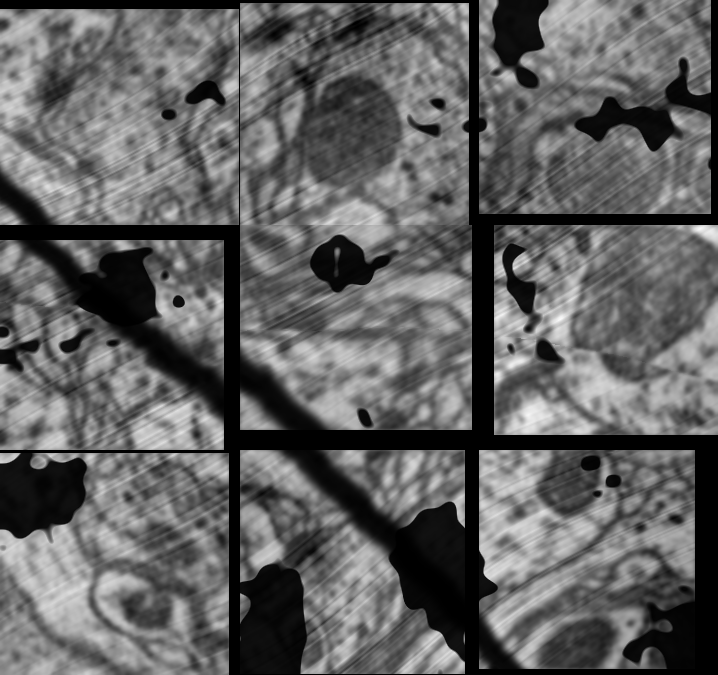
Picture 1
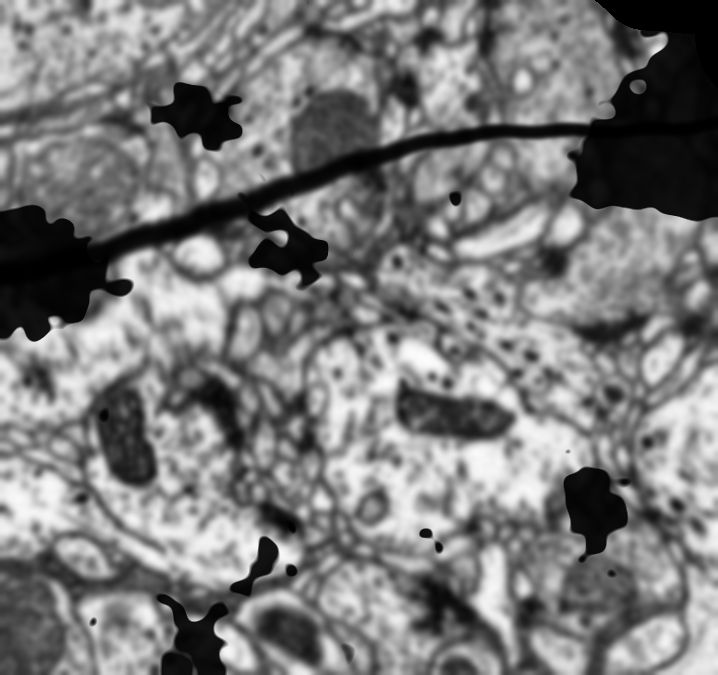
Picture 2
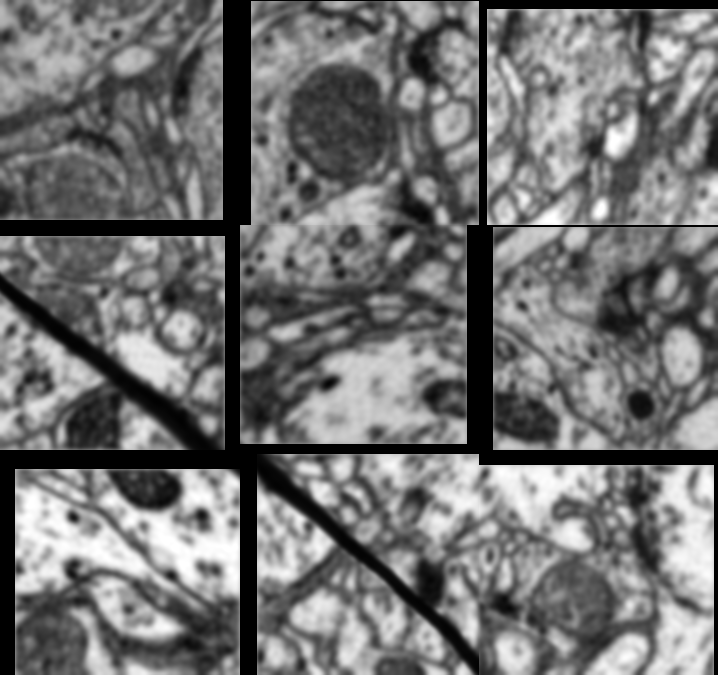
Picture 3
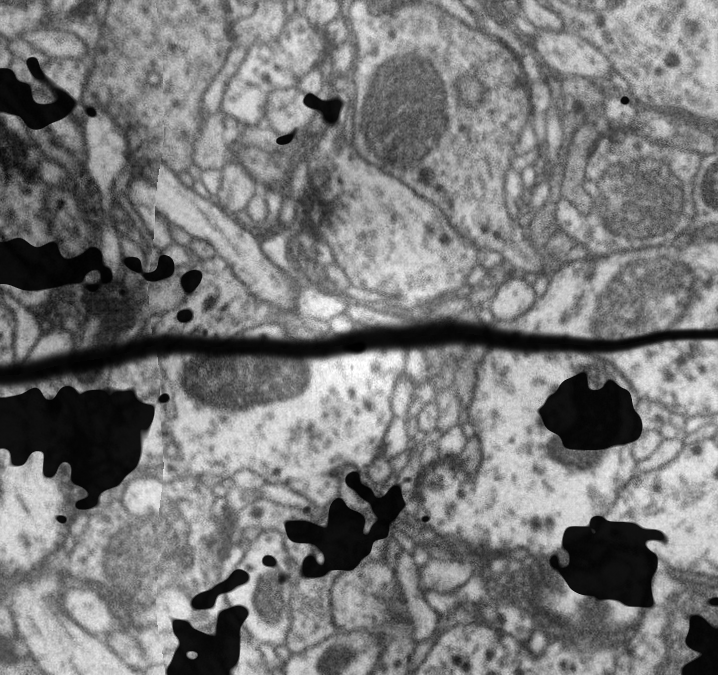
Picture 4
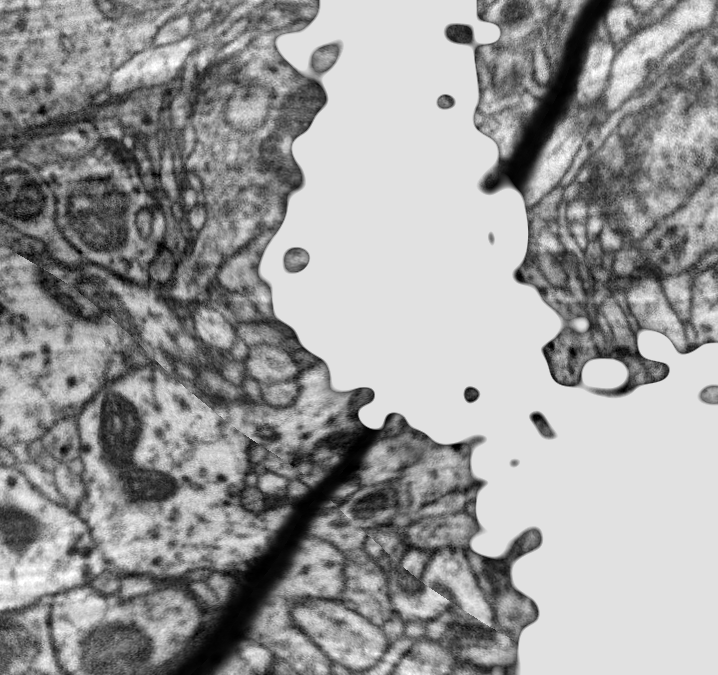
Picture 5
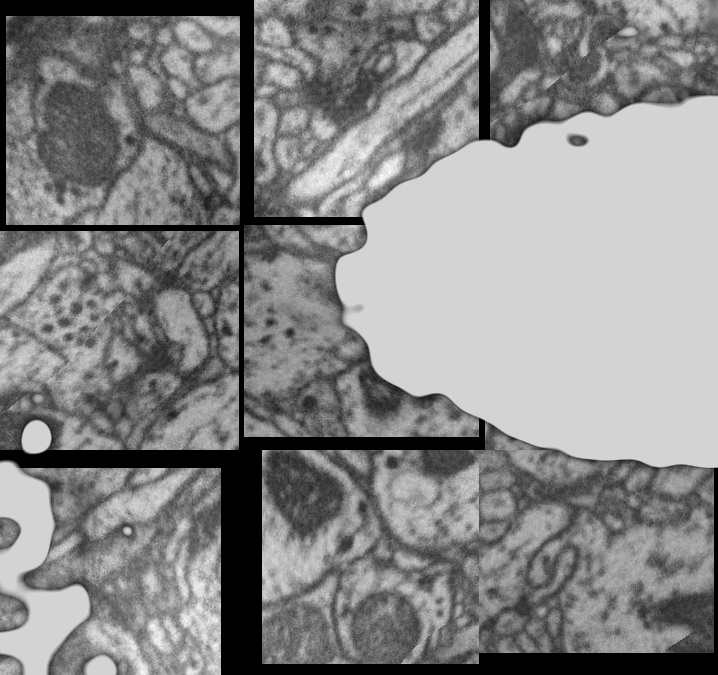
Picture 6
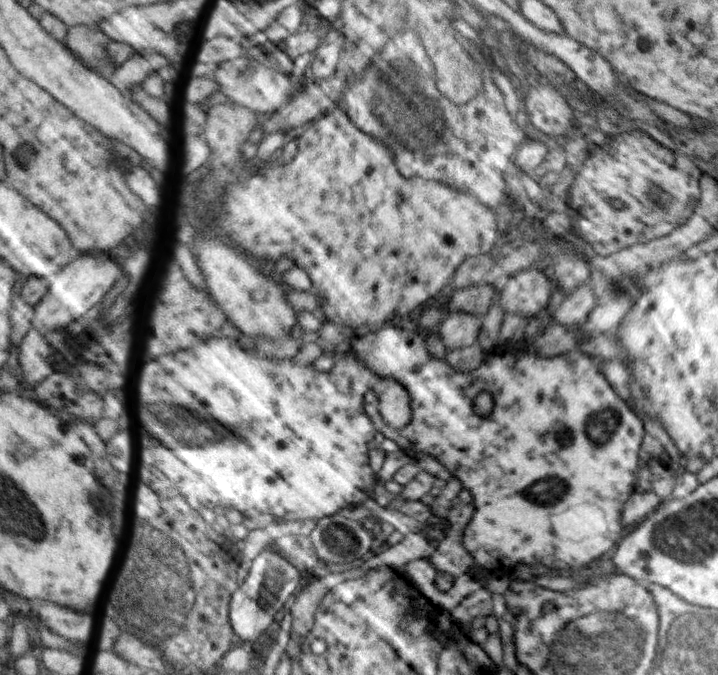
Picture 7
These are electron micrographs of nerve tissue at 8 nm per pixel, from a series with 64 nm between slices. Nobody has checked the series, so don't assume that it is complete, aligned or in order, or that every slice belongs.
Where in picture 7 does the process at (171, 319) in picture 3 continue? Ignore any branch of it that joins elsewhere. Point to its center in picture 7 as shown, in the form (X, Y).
(527, 293)

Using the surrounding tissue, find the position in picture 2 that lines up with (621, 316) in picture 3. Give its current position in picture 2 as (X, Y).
(613, 314)

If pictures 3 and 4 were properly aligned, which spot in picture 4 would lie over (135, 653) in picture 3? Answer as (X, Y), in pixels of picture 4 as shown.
(613, 626)

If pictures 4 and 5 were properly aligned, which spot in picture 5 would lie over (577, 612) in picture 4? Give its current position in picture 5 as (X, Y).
(135, 645)

